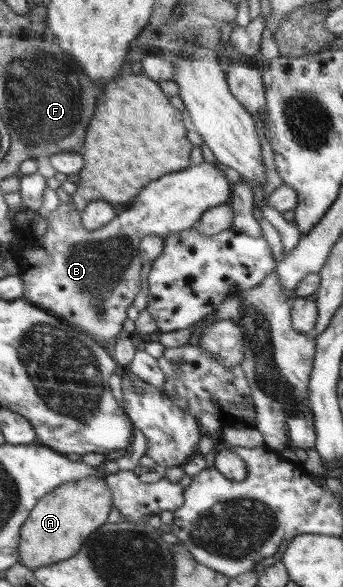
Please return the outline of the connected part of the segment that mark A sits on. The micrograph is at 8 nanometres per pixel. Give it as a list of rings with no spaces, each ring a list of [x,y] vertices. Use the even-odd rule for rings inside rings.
[[[90,475],[60,484],[44,495],[28,514],[20,531],[18,562],[34,571],[74,556],[88,535],[106,524],[112,507],[112,493],[105,478]]]

